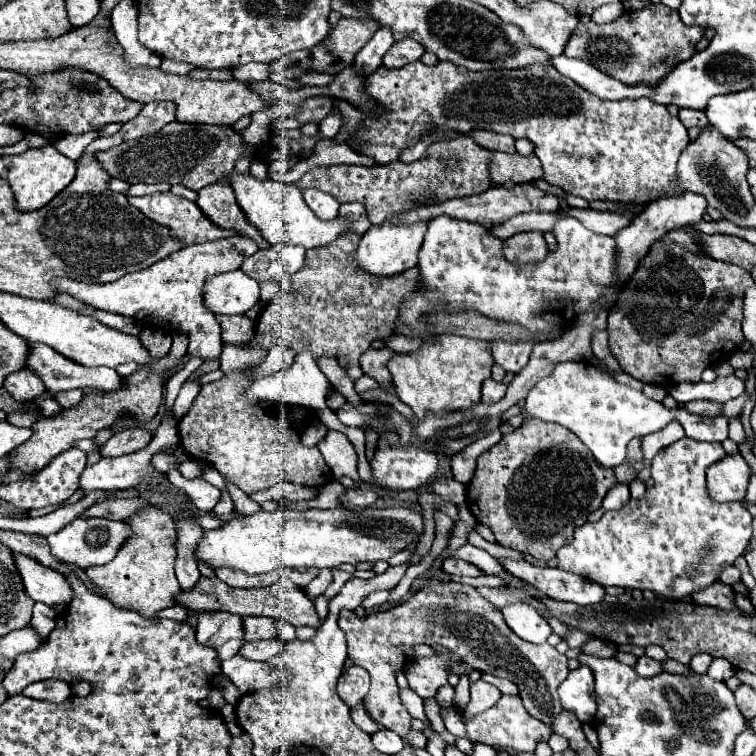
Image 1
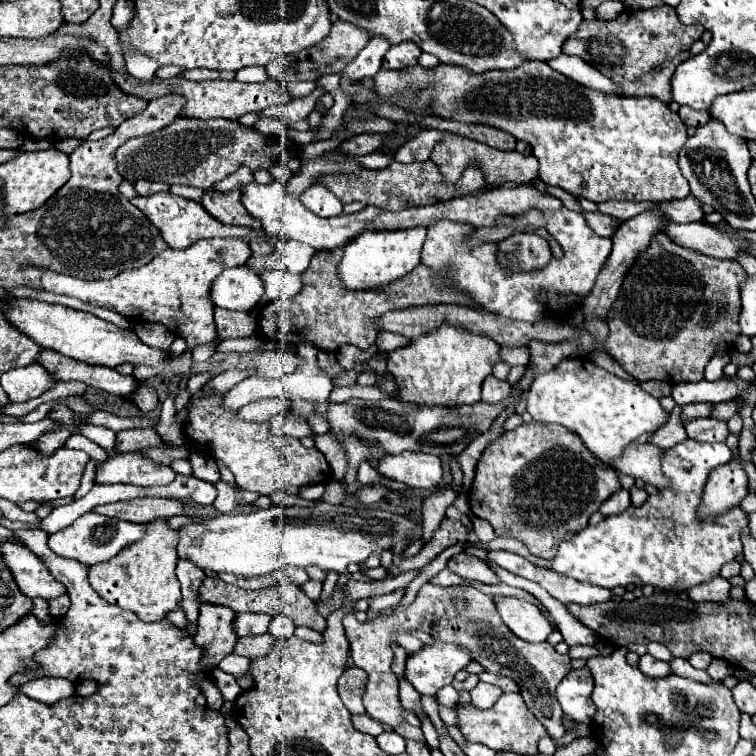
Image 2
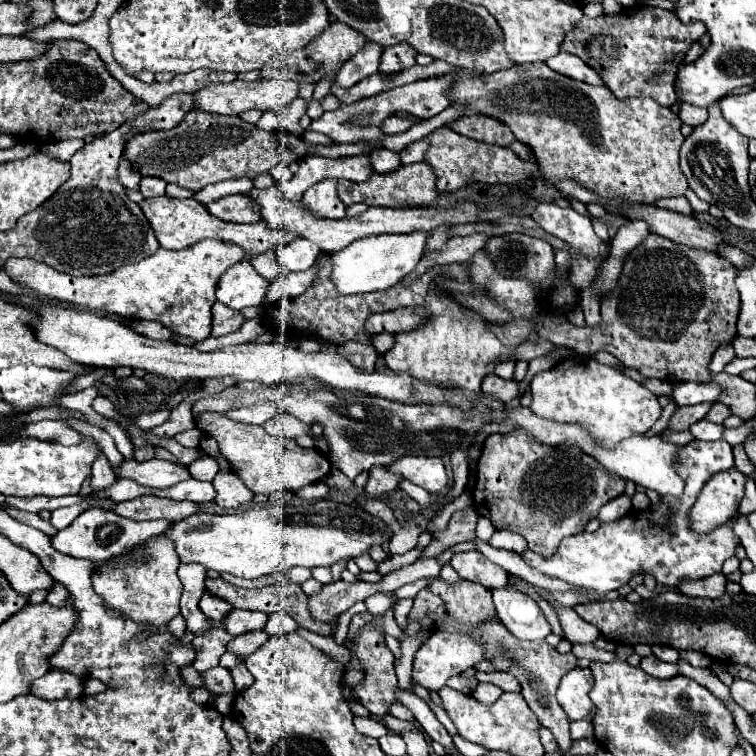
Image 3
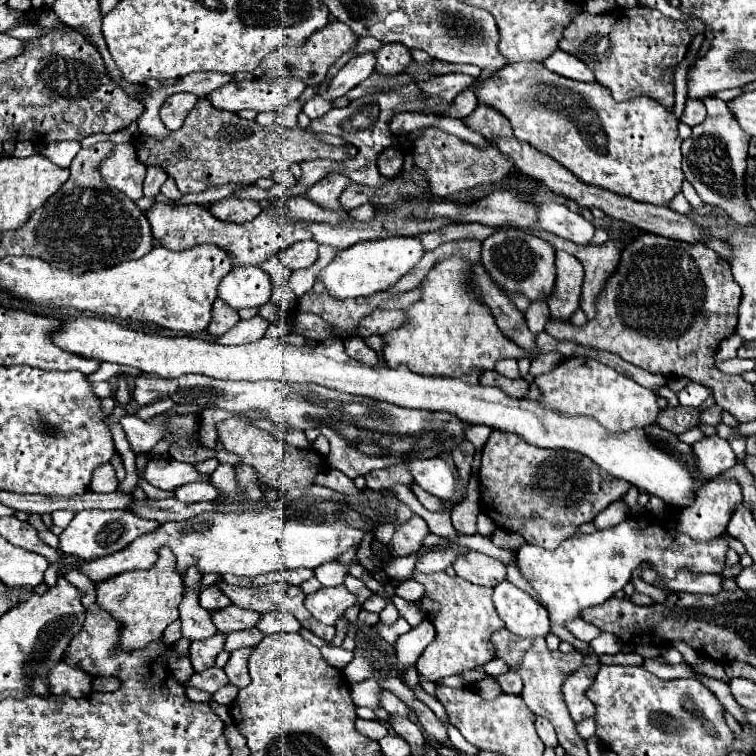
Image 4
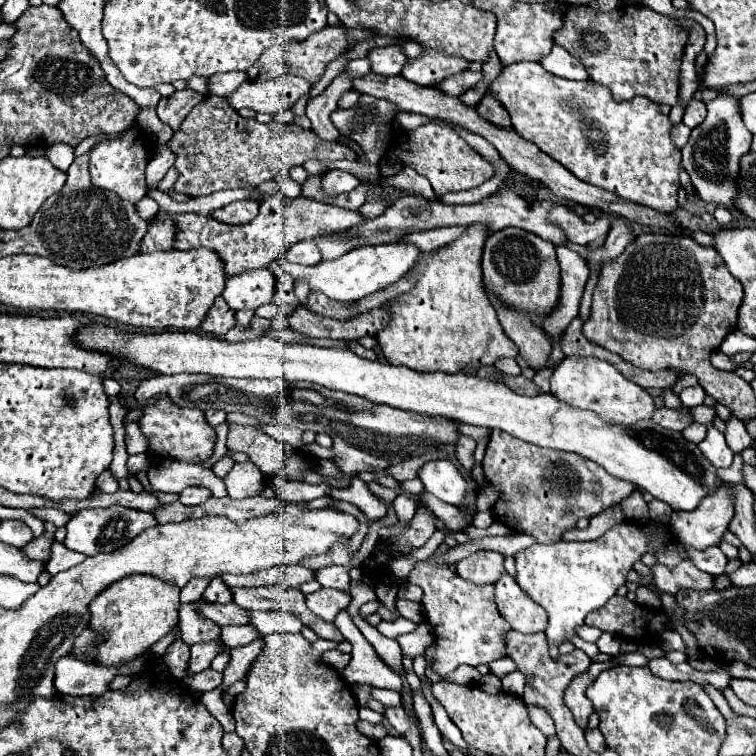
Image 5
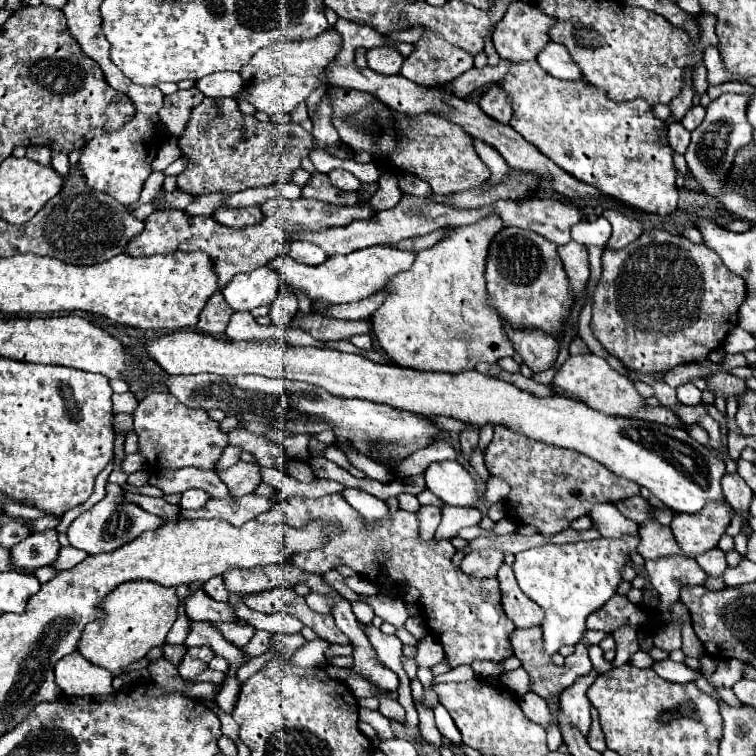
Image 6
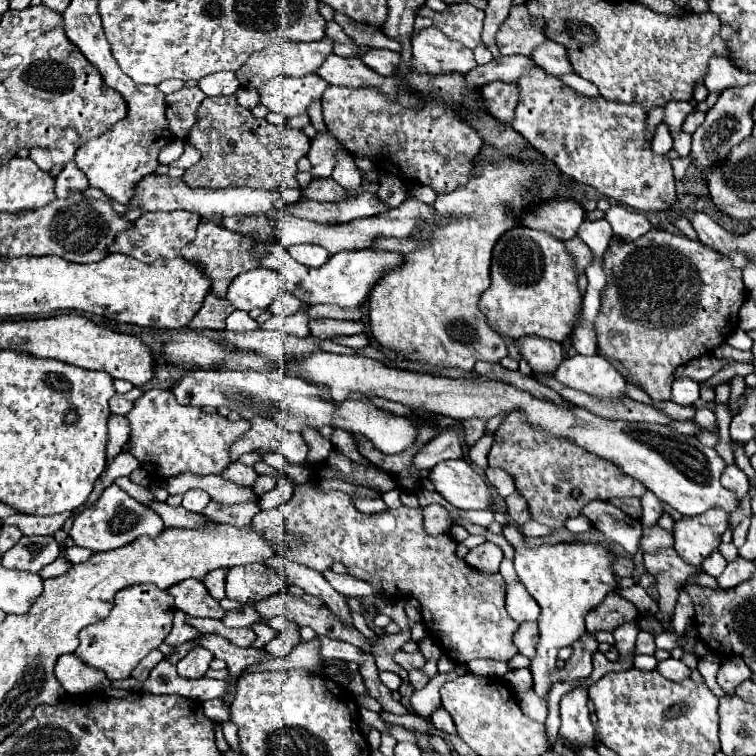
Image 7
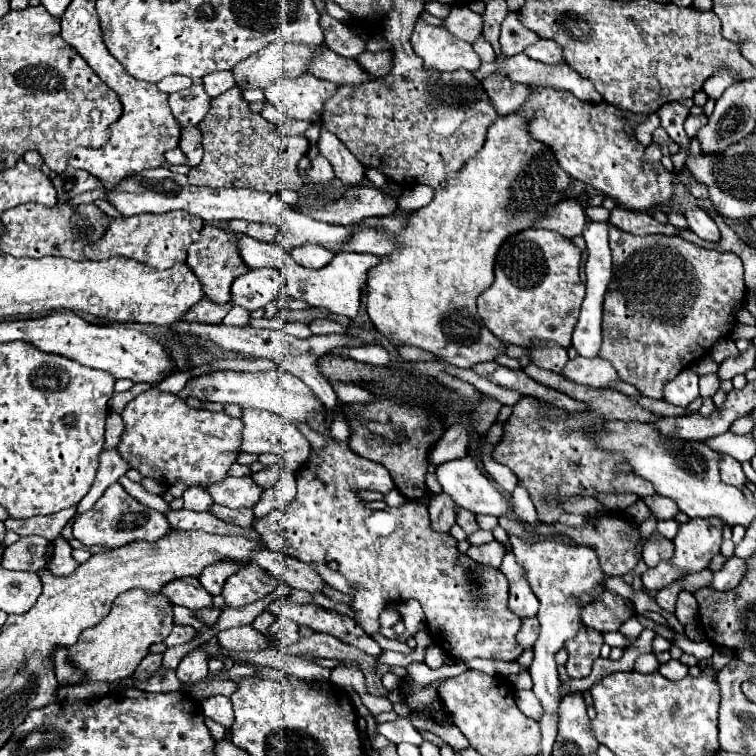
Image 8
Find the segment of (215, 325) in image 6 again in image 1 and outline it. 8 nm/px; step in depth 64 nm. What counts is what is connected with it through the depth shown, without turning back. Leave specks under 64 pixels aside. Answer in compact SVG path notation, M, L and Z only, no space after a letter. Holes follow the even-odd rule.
M216 316L222 328L222 340L226 344L250 342L254 336L254 320L248 316Z

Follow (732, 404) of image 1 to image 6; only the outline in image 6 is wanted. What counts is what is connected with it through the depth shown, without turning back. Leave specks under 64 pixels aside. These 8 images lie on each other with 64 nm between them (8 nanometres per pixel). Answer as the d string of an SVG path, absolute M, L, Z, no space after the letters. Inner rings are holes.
M674 404L674 406L670 406L670 410L672 410L686 426L696 424L698 418L700 418L702 414L706 414L706 410L704 410L702 404L698 404L698 406L682 406L682 404Z

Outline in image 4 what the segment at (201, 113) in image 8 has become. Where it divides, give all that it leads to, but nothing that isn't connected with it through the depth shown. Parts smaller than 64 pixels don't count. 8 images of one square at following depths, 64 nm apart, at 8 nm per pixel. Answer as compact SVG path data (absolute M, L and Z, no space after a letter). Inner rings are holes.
M186 92L172 94L164 100L164 104L160 108L160 120L164 122L164 126L168 130L176 130L182 126L184 118L196 106L196 102L198 102L198 96L194 96L194 94L186 94Z

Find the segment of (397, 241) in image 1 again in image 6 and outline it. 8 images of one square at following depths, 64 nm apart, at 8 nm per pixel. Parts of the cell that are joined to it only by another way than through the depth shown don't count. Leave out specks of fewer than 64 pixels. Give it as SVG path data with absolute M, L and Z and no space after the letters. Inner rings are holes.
M372 246L364 250L356 250L352 254L336 254L330 256L320 266L306 266L296 260L292 260L288 254L280 254L268 262L274 270L278 270L284 280L290 284L294 292L304 292L310 300L324 300L328 304L348 304L358 302L374 292L384 288L384 282L388 282L392 276L396 276L402 270L408 270L414 262L414 252L390 248L390 246Z

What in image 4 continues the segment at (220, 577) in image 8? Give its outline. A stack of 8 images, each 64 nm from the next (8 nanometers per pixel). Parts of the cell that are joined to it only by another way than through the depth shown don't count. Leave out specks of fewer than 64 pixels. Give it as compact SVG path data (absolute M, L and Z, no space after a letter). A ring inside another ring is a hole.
M218 584L208 586L202 594L200 594L200 606L206 610L216 610L216 608L226 608L232 602L228 600L228 596L224 596L224 592L220 592Z

